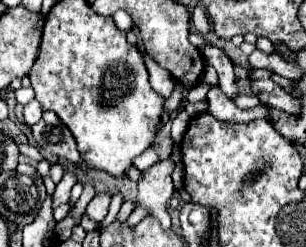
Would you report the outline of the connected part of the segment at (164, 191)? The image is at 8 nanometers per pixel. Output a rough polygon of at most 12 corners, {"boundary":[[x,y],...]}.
{"boundary":[[173,155],[143,171],[135,208],[144,207],[163,229],[171,229],[167,203],[175,193]]}

